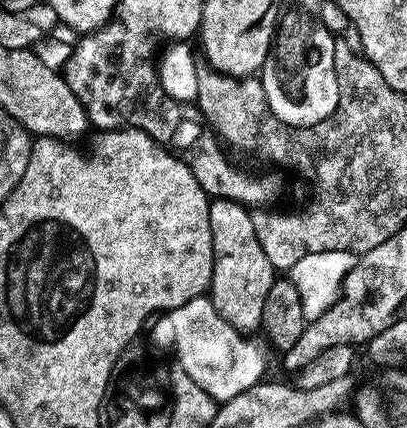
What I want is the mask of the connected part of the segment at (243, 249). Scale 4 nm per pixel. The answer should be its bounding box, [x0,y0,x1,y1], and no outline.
[209,199,277,331]

